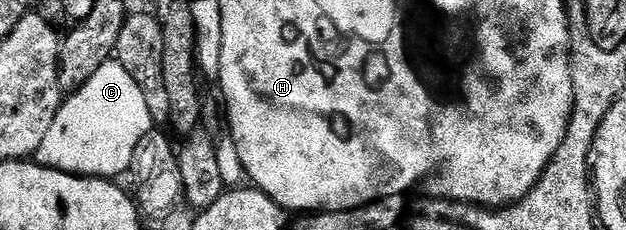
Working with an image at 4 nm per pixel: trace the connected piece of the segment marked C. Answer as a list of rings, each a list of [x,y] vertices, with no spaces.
[[[117,60],[103,63],[89,76],[46,128],[33,160],[42,168],[58,169],[73,175],[119,178],[117,176],[129,172],[135,146],[146,133],[154,129],[155,121],[149,110],[148,95],[133,73]]]

